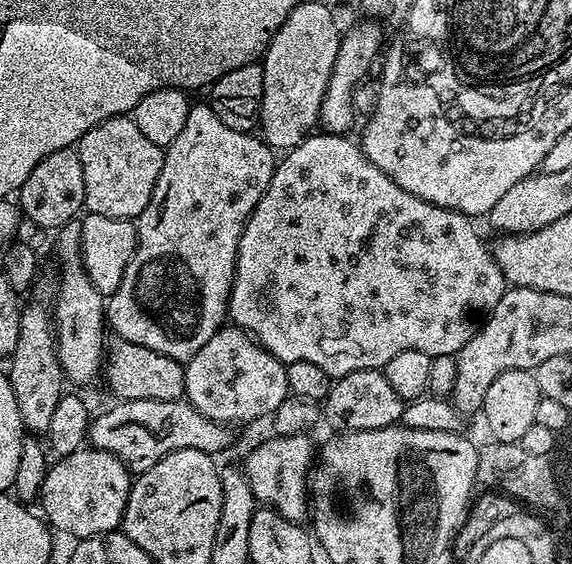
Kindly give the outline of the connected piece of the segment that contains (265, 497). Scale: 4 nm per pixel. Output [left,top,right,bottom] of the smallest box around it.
[242,434,314,523]

